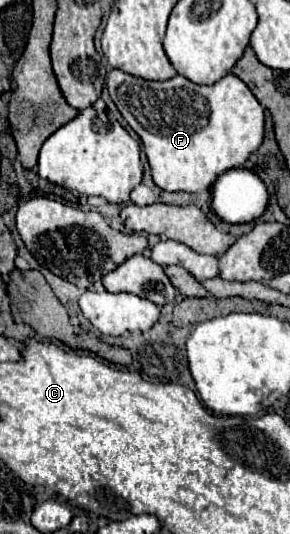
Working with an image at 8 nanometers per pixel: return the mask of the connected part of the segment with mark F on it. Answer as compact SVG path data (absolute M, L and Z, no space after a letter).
M112 69L108 89L126 123L142 139L152 179L162 191L198 193L212 187L224 171L242 167L264 139L264 107L252 95L248 85L234 73L228 73L214 85L196 85L182 75L176 75L168 81L146 81L120 69Z

